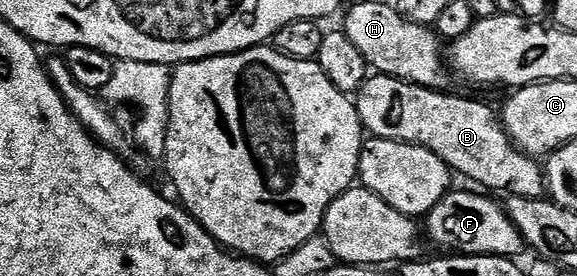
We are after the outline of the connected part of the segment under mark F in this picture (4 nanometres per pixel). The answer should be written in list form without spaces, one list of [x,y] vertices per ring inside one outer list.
[[[457,191],[447,193],[446,197],[444,199],[440,199],[440,203],[436,203],[436,207],[432,207],[432,211],[426,214],[424,218],[424,224],[426,224],[426,229],[424,225],[425,236],[427,233],[427,235],[430,236],[440,248],[442,248],[439,250],[449,251],[454,255],[469,255],[471,257],[508,257],[511,259],[518,259],[518,256],[520,256],[522,253],[522,249],[524,250],[524,242],[522,236],[520,235],[520,231],[514,226],[510,216],[506,214],[505,208],[503,208],[499,202],[497,205],[497,203],[493,201],[493,199],[495,200],[493,196],[483,195],[481,192],[478,193],[457,193]]]

